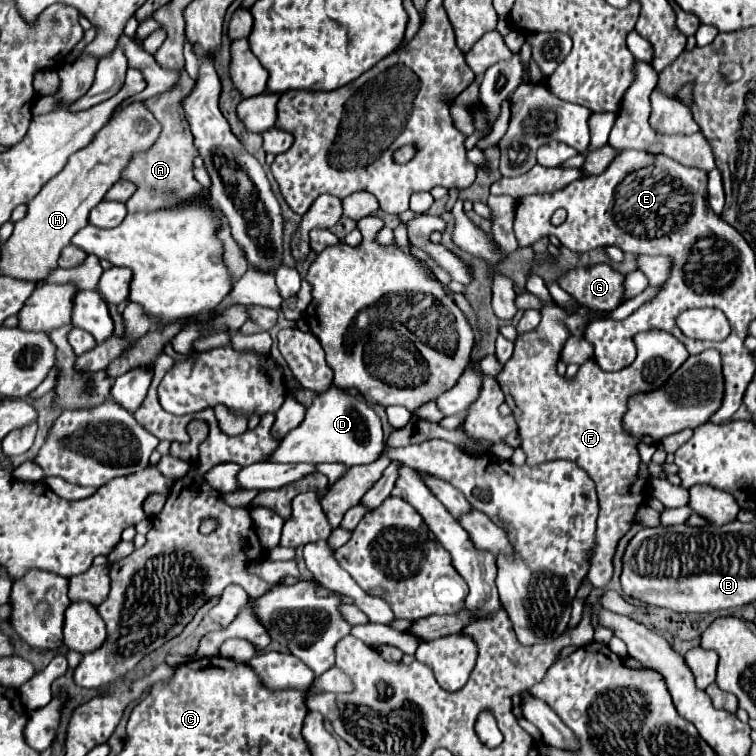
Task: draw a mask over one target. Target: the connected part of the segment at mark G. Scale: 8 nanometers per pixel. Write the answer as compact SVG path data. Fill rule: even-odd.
M606 263L574 267L562 277L558 285L570 293L580 305L584 305L592 319L600 319L612 313L624 299L624 275L614 271Z

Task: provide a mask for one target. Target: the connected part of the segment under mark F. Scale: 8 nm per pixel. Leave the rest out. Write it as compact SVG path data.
M530 275L526 279L526 291L544 301L542 321L534 331L524 333L516 339L514 355L504 365L502 373L498 375L498 383L504 391L506 405L512 409L512 413L516 417L518 433L522 437L520 447L526 451L526 457L528 457L526 463L538 465L538 463L546 463L546 461L554 461L554 459L570 459L570 461L576 461L590 475L590 479L596 483L598 501L600 501L600 517L598 517L598 531L596 531L596 549L592 553L592 565L590 565L588 579L592 581L594 587L604 589L610 583L612 573L614 573L612 559L616 553L616 545L632 529L632 525L636 523L634 521L636 511L648 499L648 493L644 493L648 481L640 479L640 473L638 473L640 471L640 455L638 455L640 439L628 435L622 429L622 417L628 411L628 399L638 393L650 393L650 391L660 389L672 377L672 373L688 359L688 351L670 333L660 333L660 331L640 333L634 337L636 347L638 347L638 357L630 367L616 371L616 373L604 373L594 361L588 361L588 363L580 365L580 371L572 379L560 377L556 366L560 359L561 349L570 336L570 332L563 323L568 315L564 309L556 307L556 303L550 299L550 293L548 293L542 277Z

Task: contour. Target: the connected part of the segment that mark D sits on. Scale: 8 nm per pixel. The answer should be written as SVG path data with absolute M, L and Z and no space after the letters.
M334 383L320 393L306 411L304 421L278 445L270 461L276 463L342 463L346 467L374 463L382 453L382 423L376 411L360 397L348 395Z

